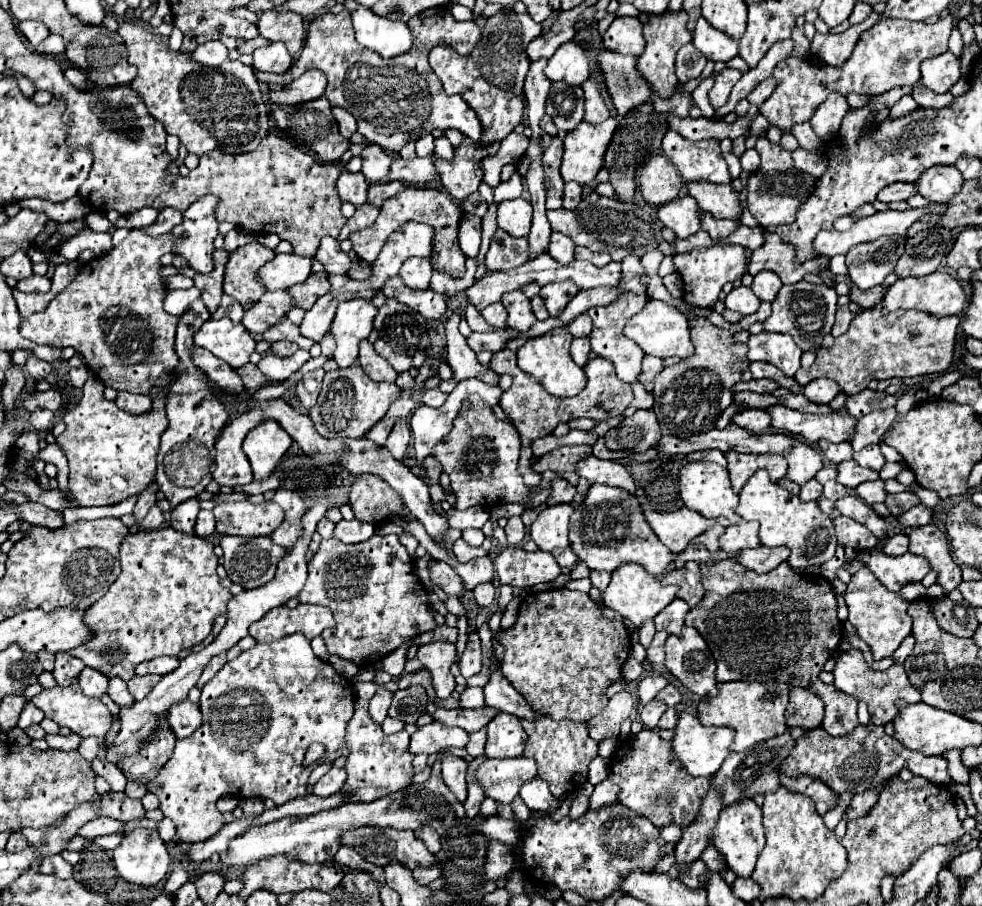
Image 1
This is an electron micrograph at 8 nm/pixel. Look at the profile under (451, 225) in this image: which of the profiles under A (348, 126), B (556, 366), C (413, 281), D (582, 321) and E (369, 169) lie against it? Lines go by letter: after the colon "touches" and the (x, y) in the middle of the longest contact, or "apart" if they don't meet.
A: apart
B: apart
C: touches (430, 264)
D: apart
E: apart

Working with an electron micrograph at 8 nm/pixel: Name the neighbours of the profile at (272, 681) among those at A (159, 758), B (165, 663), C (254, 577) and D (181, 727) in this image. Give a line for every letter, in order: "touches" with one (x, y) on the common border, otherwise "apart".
A: touches (165, 763)
B: apart
C: apart
D: touches (198, 727)

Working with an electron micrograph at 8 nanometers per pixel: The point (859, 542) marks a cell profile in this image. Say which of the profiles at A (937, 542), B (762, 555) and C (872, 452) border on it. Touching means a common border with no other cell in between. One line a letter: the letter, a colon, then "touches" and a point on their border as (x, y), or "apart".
A: apart
B: apart
C: apart

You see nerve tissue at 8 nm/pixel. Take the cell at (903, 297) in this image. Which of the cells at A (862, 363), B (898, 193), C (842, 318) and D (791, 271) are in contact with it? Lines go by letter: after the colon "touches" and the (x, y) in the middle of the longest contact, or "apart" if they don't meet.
A: touches (915, 309)
B: apart
C: apart
D: apart

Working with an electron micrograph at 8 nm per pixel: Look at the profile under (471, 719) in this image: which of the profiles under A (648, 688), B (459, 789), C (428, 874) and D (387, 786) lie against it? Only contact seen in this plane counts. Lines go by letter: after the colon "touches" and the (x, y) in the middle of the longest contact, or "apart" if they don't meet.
A: apart
B: apart
C: apart
D: apart

